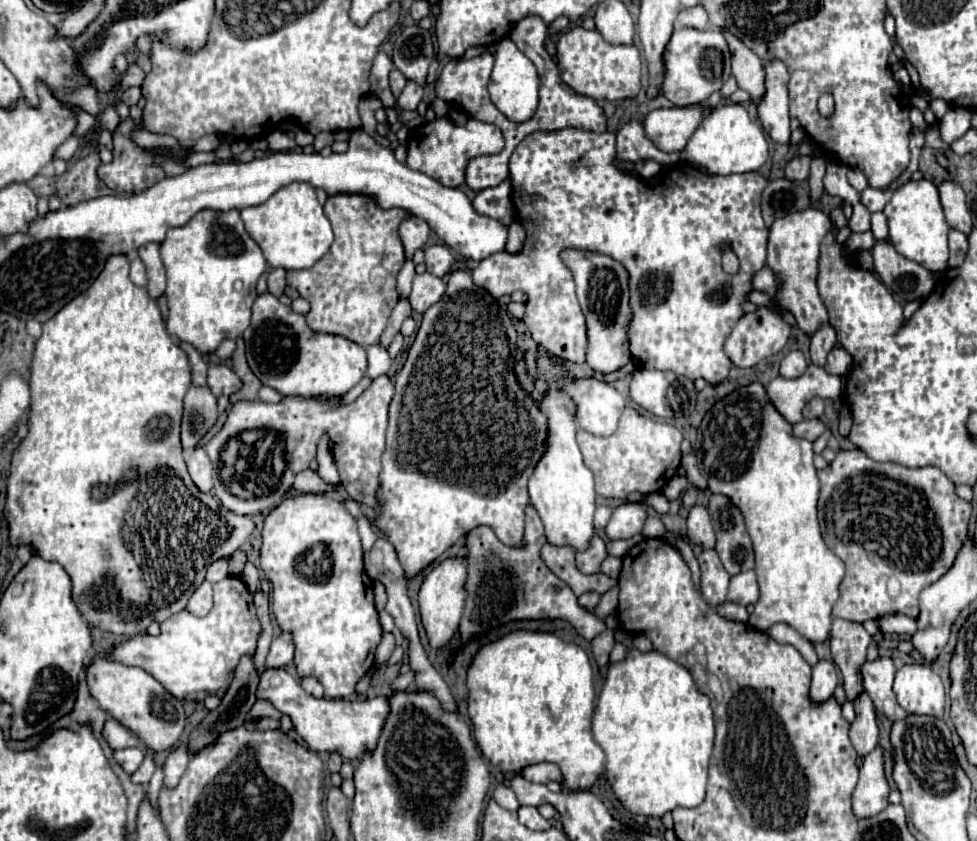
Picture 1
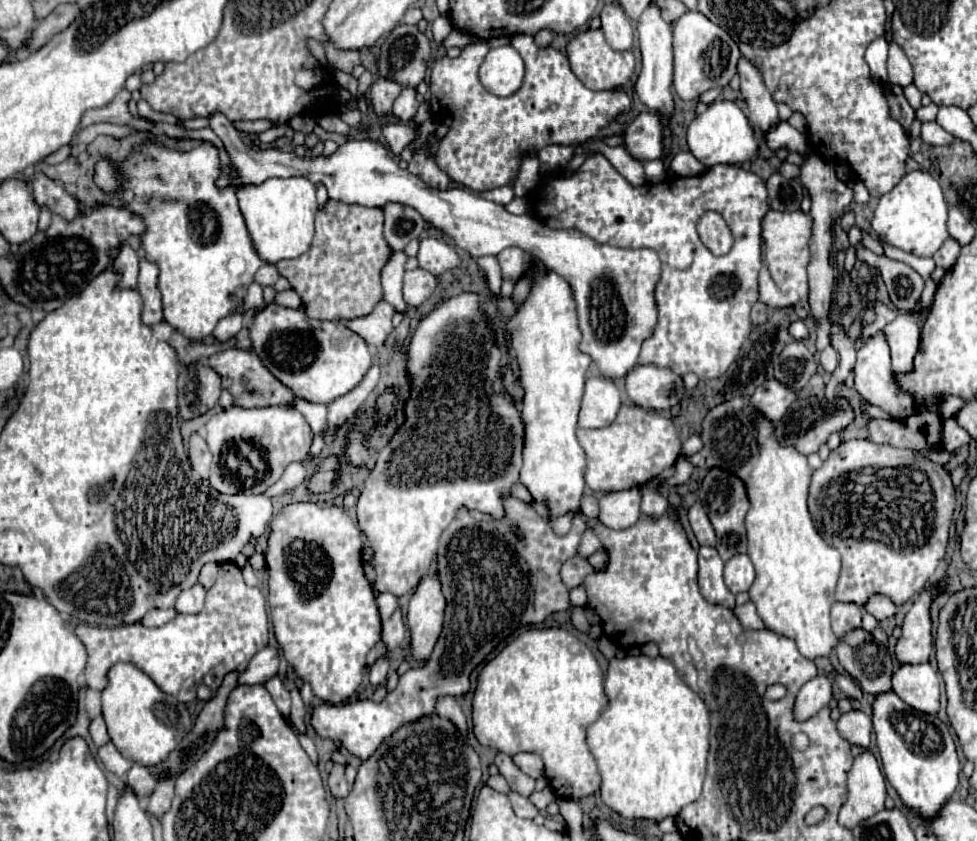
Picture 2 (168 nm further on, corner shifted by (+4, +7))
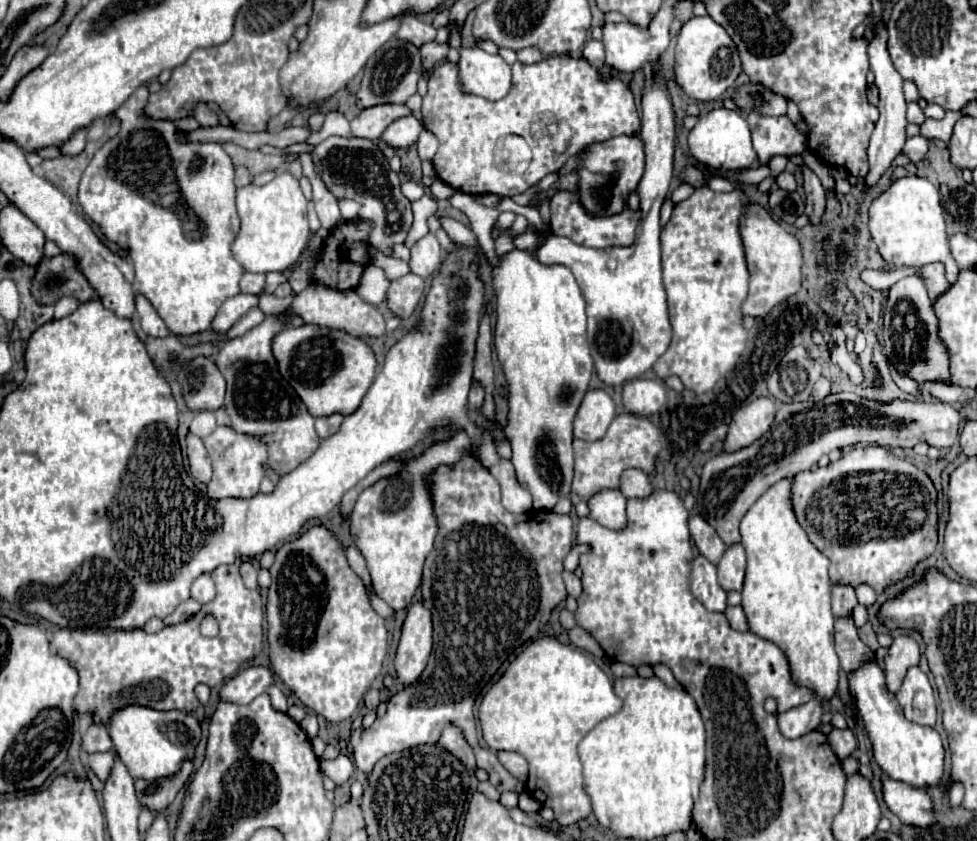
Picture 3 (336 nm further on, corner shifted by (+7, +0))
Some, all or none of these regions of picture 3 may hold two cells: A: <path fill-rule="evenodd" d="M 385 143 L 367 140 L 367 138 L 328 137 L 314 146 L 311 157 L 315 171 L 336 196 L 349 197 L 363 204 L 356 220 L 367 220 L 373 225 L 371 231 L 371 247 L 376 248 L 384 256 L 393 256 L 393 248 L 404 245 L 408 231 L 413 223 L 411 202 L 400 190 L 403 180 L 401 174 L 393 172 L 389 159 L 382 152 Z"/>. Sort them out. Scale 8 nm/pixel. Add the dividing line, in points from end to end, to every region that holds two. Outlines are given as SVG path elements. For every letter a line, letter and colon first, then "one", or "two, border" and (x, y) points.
A: one

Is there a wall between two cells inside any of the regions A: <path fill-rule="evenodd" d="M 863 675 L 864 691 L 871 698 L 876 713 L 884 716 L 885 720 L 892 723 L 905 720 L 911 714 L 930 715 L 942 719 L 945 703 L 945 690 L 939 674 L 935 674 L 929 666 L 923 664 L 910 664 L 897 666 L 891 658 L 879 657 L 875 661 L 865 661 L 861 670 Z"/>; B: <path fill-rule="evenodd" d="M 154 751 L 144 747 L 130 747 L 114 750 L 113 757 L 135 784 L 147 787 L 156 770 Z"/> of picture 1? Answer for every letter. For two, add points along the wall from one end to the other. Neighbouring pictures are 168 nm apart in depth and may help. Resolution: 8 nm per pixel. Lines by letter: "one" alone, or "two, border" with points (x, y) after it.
A: two, border (898, 667), (895, 670), (891, 689), (897, 702), (909, 714)
B: two, border (145, 749), (142, 761), (132, 775)

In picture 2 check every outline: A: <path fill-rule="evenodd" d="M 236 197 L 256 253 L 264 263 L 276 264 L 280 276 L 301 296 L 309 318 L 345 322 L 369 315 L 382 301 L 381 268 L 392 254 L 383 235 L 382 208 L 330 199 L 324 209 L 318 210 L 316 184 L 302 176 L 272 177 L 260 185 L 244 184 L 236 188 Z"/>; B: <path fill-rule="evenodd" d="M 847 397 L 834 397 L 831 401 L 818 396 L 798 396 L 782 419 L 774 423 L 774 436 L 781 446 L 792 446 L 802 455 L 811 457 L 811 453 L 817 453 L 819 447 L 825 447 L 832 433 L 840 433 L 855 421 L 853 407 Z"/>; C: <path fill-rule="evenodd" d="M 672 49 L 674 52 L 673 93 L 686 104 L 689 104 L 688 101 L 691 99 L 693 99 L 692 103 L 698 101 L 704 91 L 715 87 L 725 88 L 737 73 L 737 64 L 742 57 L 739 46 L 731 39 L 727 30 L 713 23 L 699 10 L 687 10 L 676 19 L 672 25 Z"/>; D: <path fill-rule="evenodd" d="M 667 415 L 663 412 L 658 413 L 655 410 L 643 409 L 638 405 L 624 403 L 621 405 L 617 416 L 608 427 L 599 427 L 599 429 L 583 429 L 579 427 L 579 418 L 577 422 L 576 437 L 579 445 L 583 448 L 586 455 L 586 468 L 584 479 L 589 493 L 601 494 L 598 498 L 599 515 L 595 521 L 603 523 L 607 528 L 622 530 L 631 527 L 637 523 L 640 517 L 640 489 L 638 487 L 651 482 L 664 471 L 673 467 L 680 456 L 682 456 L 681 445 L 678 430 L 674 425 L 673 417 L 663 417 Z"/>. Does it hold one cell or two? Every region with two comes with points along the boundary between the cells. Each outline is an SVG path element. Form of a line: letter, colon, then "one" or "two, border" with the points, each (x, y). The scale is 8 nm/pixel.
A: two, border (317, 209), (314, 218), (313, 235), (308, 249), (299, 256), (281, 259), (276, 264)
B: one
C: one
D: two, border (637, 488), (635, 486), (601, 494)

